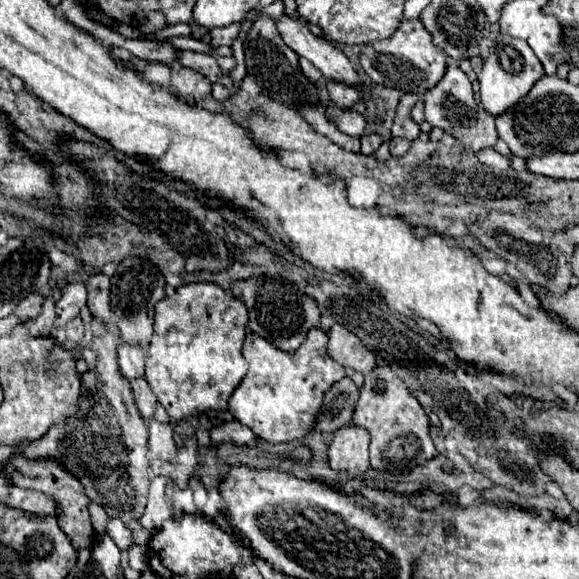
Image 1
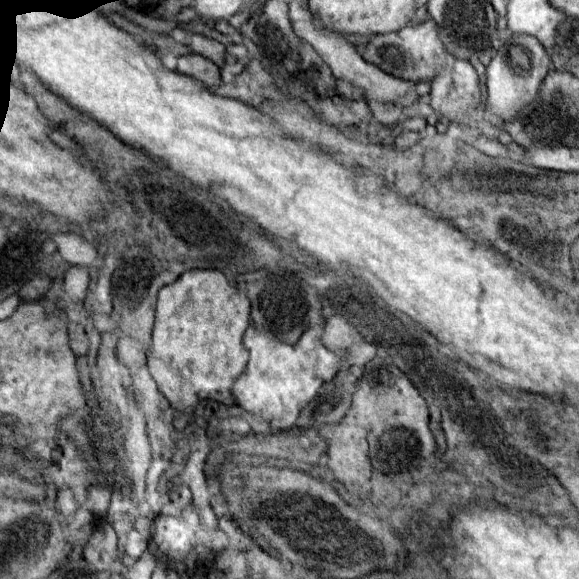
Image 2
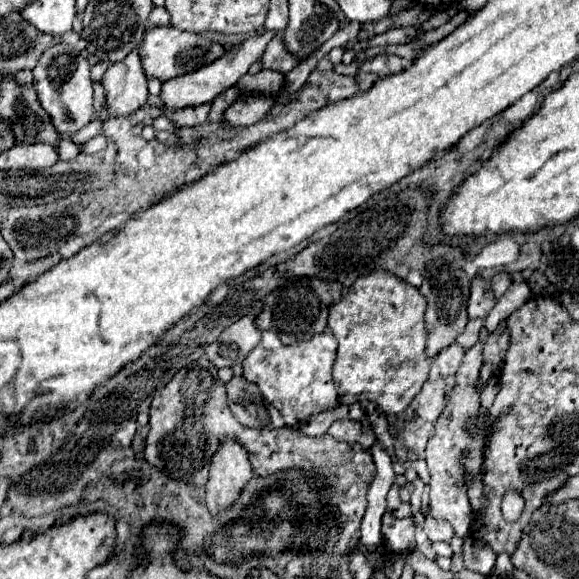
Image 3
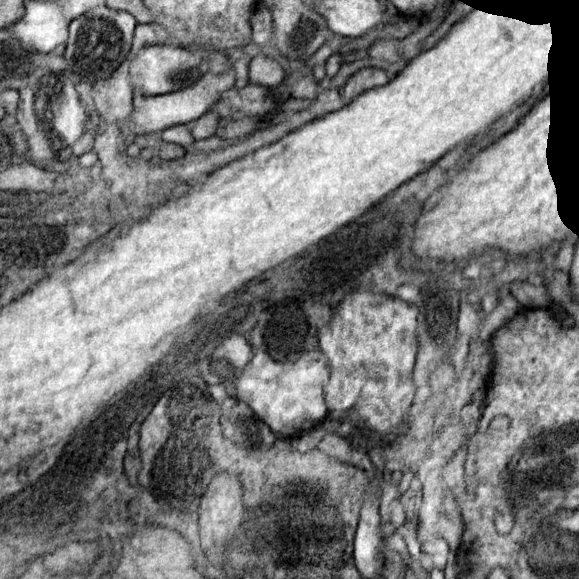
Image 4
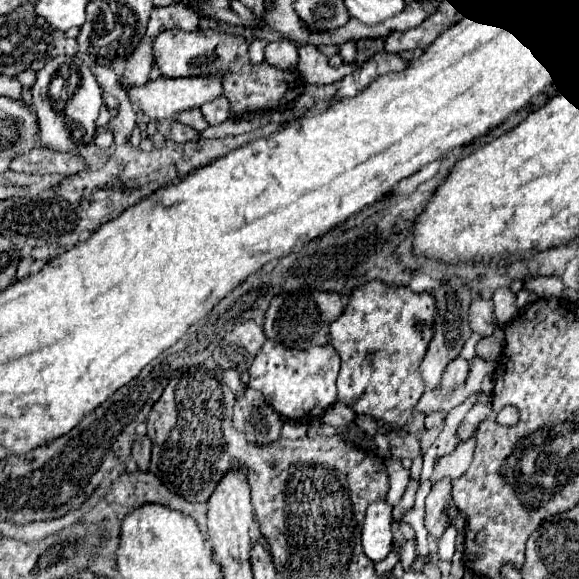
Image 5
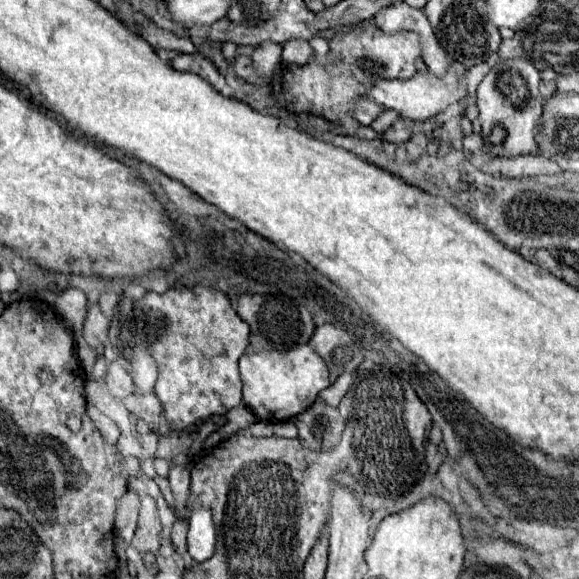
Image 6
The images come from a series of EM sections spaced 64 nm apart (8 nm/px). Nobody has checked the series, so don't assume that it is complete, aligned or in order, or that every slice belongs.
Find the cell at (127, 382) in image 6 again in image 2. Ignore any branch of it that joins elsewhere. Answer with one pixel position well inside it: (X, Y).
(131, 353)

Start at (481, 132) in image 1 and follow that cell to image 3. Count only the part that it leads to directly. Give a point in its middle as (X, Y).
(125, 86)

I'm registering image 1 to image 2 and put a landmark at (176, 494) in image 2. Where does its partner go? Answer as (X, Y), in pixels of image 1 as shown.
(178, 509)

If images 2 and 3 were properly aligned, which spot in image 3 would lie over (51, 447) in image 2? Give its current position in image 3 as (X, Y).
(527, 447)

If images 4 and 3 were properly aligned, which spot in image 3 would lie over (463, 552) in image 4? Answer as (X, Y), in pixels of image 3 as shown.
(470, 540)

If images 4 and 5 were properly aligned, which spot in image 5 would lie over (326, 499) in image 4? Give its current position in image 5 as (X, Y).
(334, 485)

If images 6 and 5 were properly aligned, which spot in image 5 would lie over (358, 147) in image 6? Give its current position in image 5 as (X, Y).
(220, 147)

